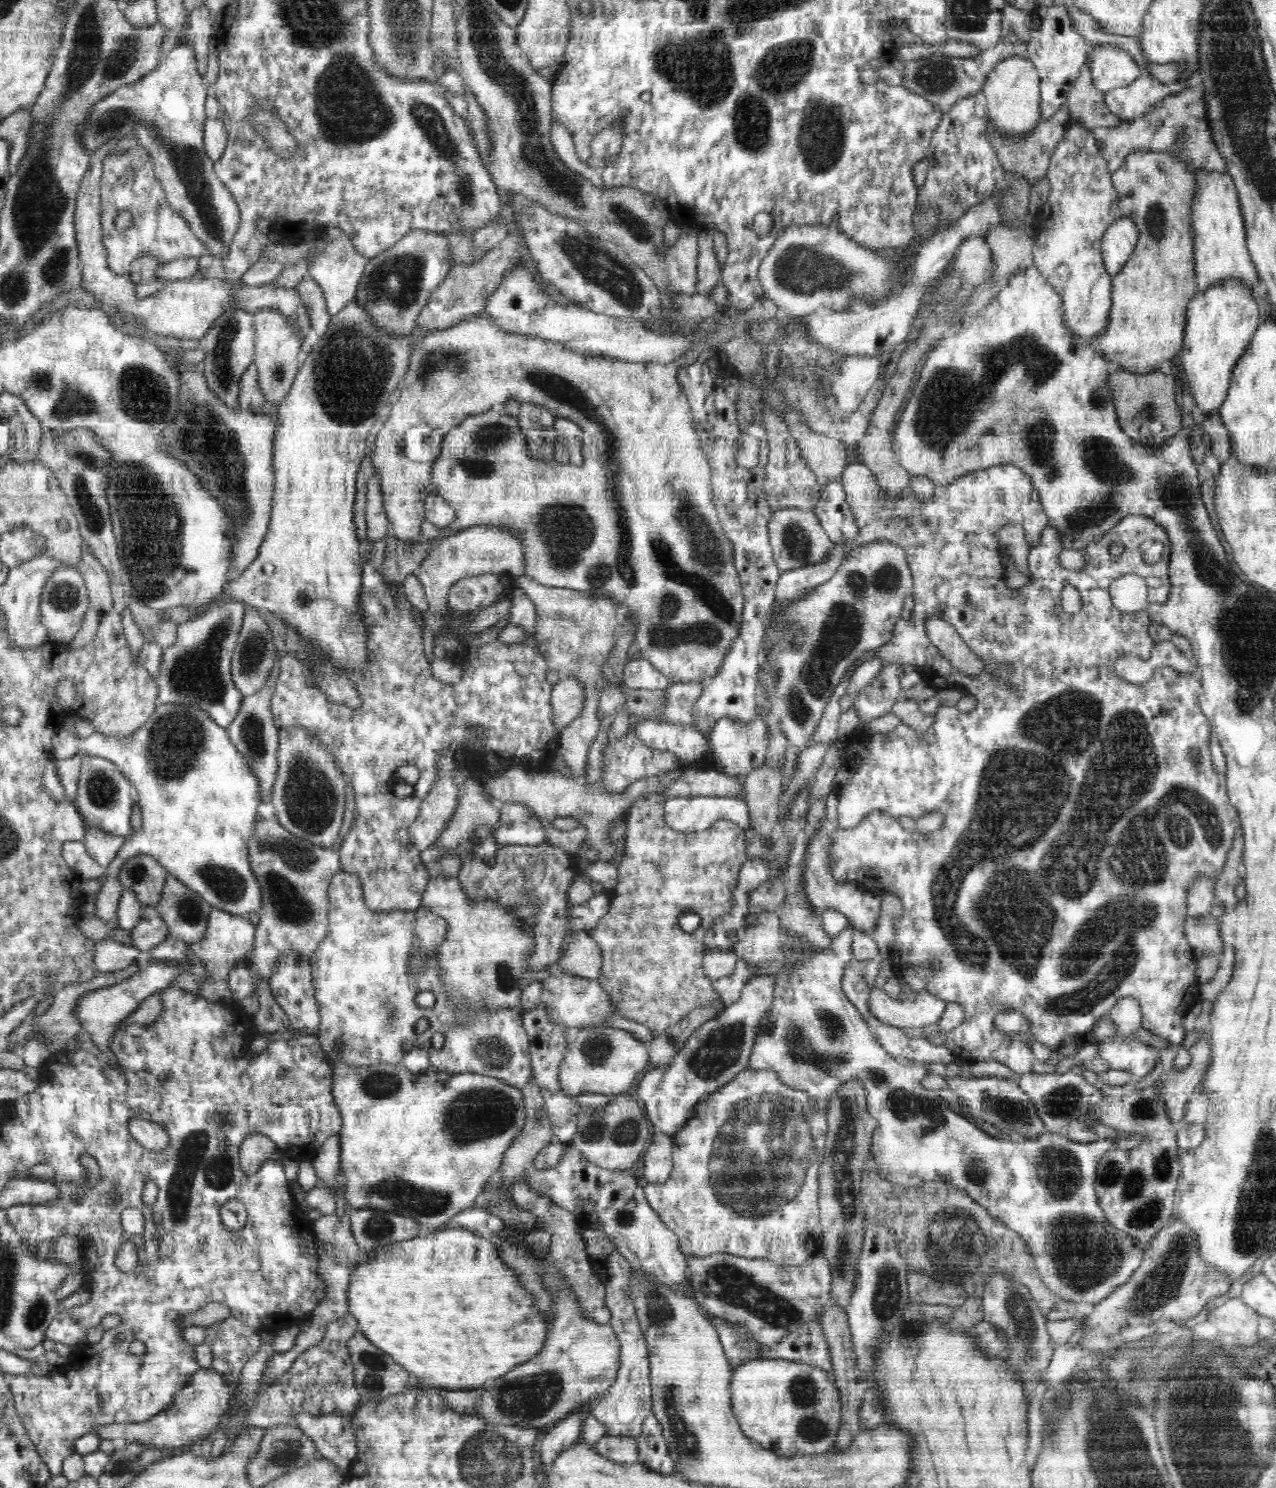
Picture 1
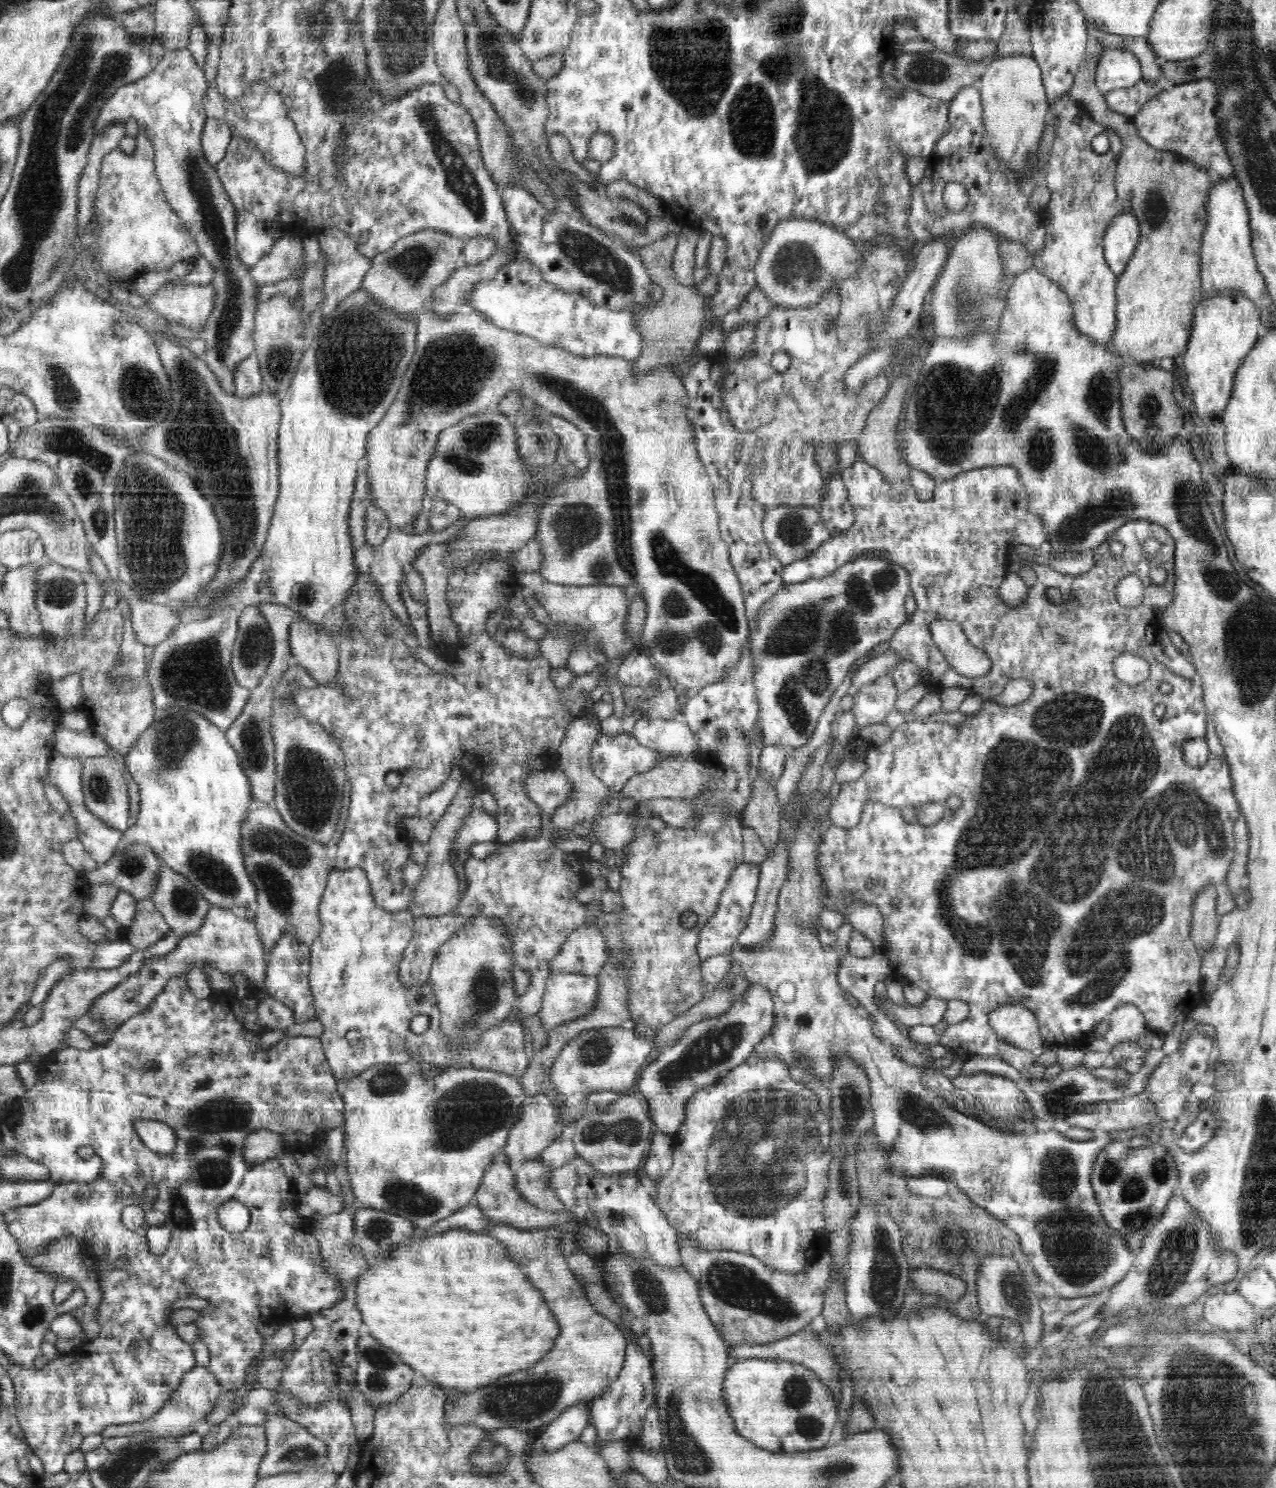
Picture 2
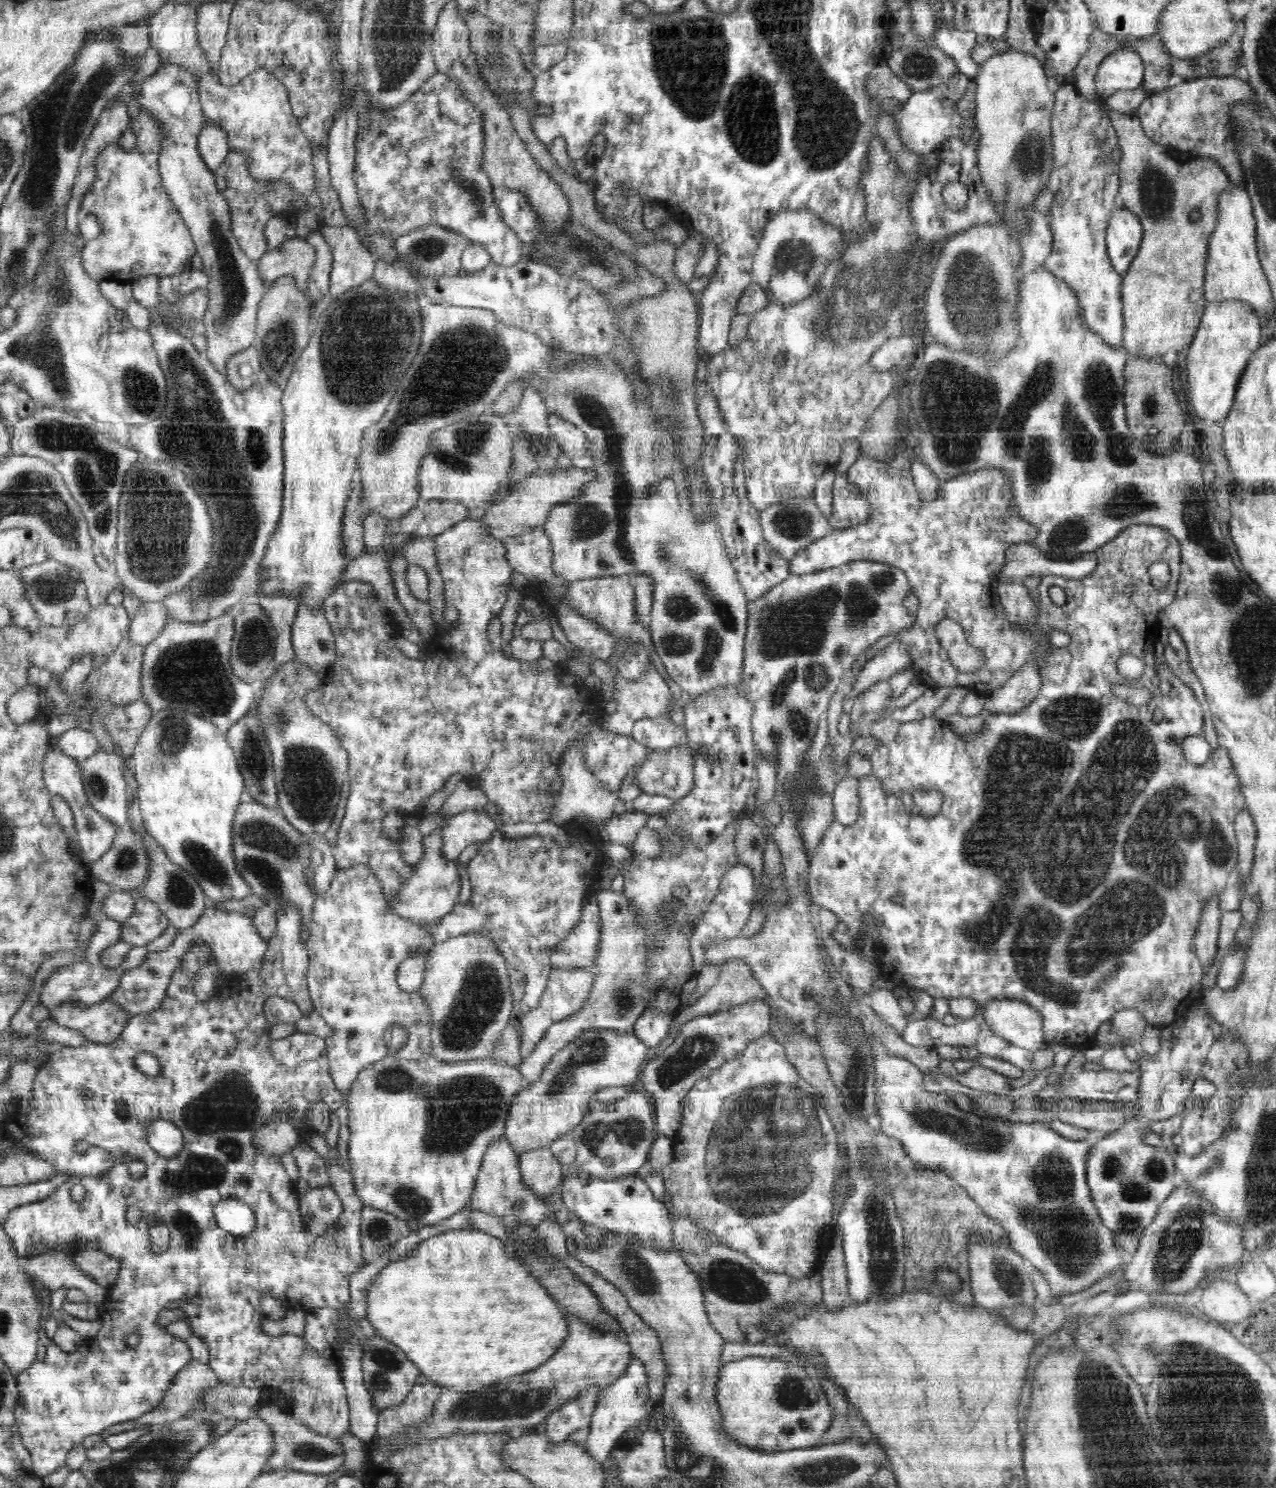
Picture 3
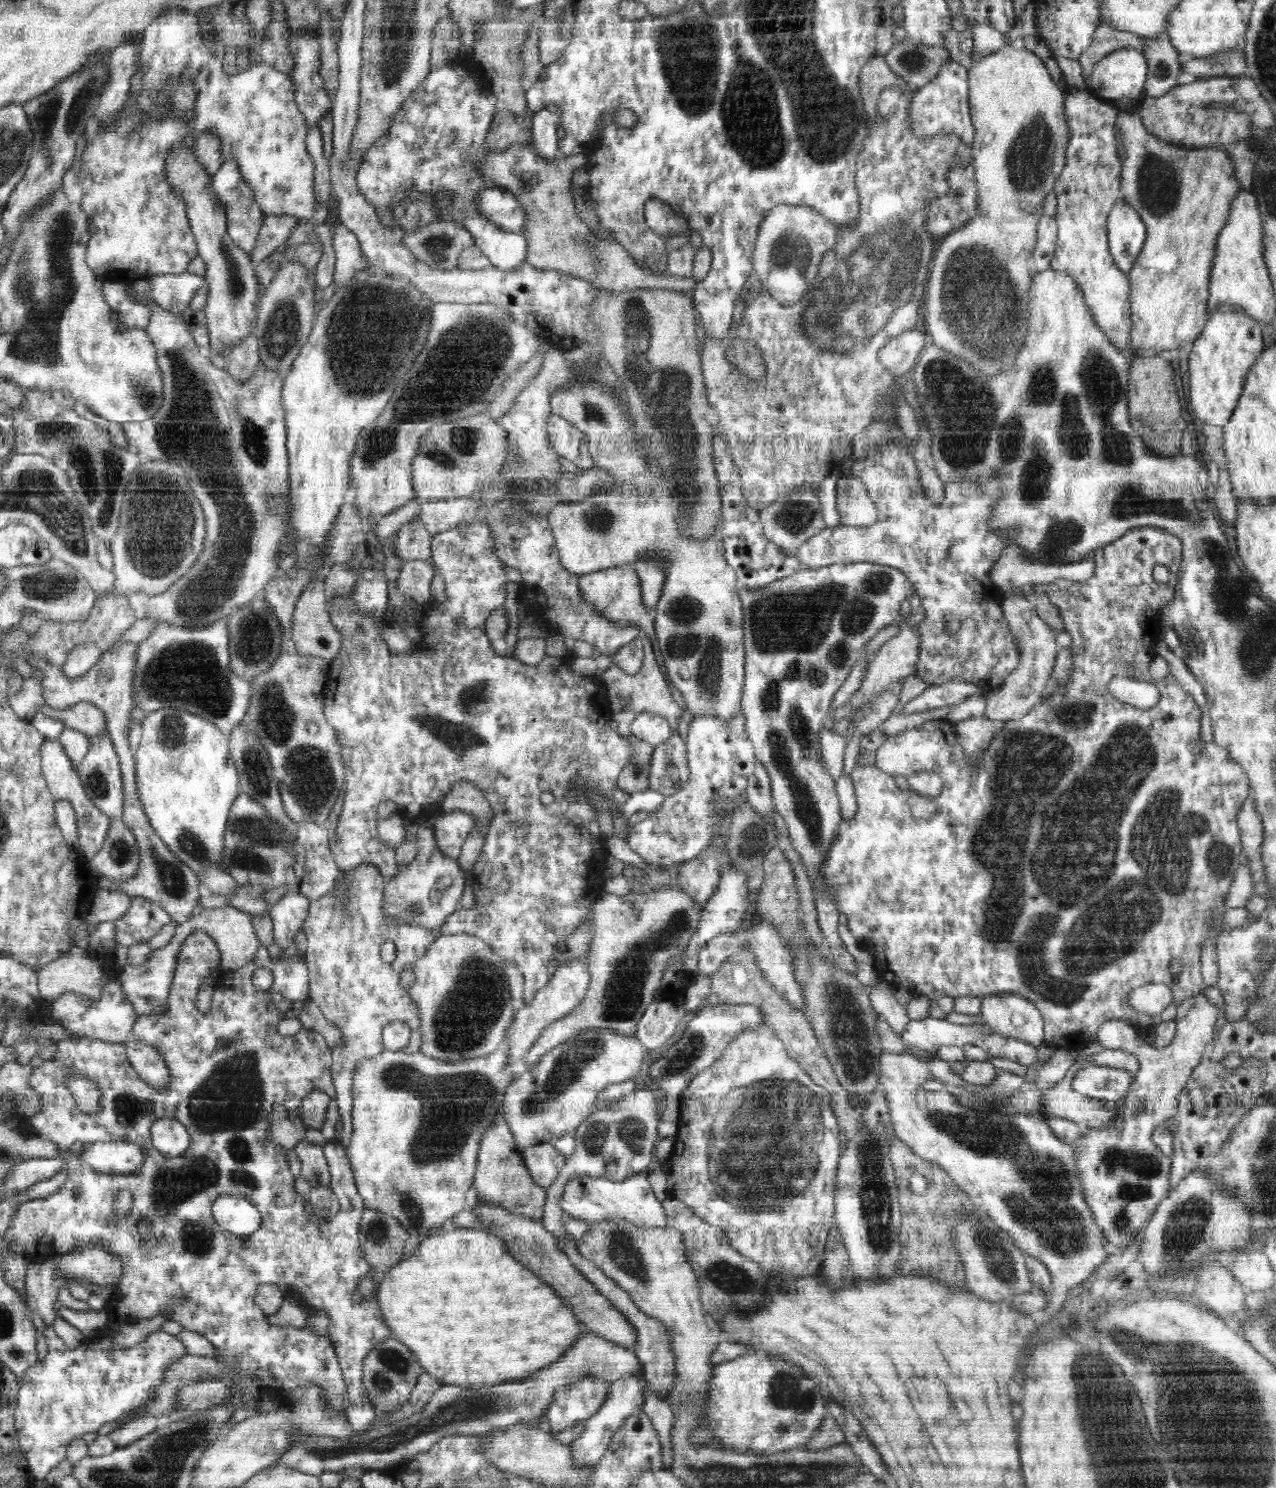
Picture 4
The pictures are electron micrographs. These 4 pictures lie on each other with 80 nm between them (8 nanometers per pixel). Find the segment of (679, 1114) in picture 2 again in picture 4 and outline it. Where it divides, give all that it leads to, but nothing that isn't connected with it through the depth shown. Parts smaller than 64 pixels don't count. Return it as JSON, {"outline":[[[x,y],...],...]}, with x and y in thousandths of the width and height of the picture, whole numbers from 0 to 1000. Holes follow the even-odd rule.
{"outline":[[[560,675],[553,676],[545,680],[545,683],[538,688],[535,696],[531,700],[523,704],[513,709],[513,714],[508,718],[508,723],[513,730],[518,734],[520,741],[518,742],[518,751],[516,755],[516,762],[518,765],[525,765],[531,762],[533,758],[532,741],[536,733],[539,731],[541,726],[553,719],[556,715],[566,710],[566,707],[577,700],[577,696],[583,692],[592,691],[599,686],[597,679],[590,675]]]}

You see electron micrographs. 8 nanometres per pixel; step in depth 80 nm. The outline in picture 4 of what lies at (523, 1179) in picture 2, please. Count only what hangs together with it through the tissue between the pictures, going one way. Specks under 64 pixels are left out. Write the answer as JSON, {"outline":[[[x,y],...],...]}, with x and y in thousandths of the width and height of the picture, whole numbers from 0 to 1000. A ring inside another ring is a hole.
{"outline":[[[433,767],[414,770],[408,776],[417,793],[426,799],[429,799],[435,794],[444,779],[436,773]]]}

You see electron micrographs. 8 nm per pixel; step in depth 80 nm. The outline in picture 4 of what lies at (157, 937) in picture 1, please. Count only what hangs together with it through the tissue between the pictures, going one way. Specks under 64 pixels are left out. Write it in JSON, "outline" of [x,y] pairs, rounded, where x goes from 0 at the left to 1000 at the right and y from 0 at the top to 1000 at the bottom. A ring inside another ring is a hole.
{"outline":[[[103,603],[102,609],[98,616],[89,620],[91,632],[95,636],[102,637],[109,634],[115,634],[134,620],[132,613],[115,603]]]}

